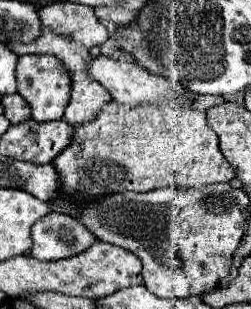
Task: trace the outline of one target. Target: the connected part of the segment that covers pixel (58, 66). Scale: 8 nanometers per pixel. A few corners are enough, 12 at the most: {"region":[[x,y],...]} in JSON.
{"region":[[20,56],[18,92],[36,122],[64,118],[72,78],[56,56]]}

